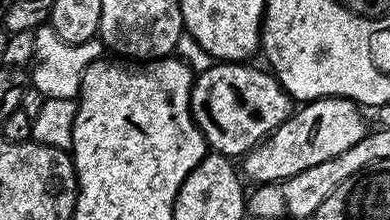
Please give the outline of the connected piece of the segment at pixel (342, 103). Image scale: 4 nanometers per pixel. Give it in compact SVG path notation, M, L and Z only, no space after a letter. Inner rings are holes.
M315 99L298 106L268 139L244 156L244 178L253 185L279 181L295 177L295 173L303 173L303 169L311 169L311 165L320 165L322 161L344 153L365 136L367 124L361 114L362 108L351 99Z

